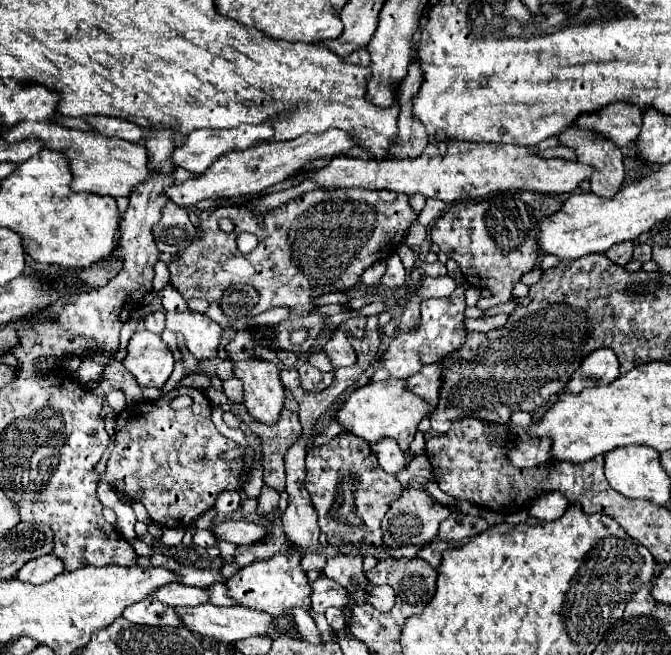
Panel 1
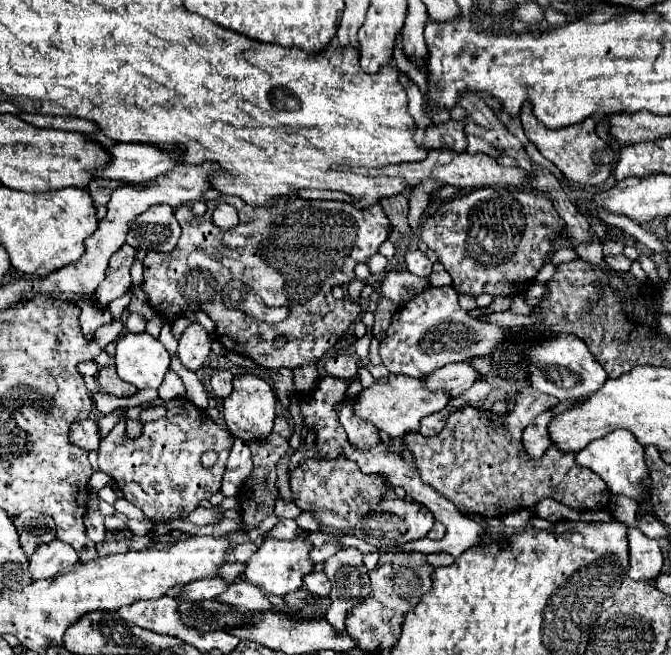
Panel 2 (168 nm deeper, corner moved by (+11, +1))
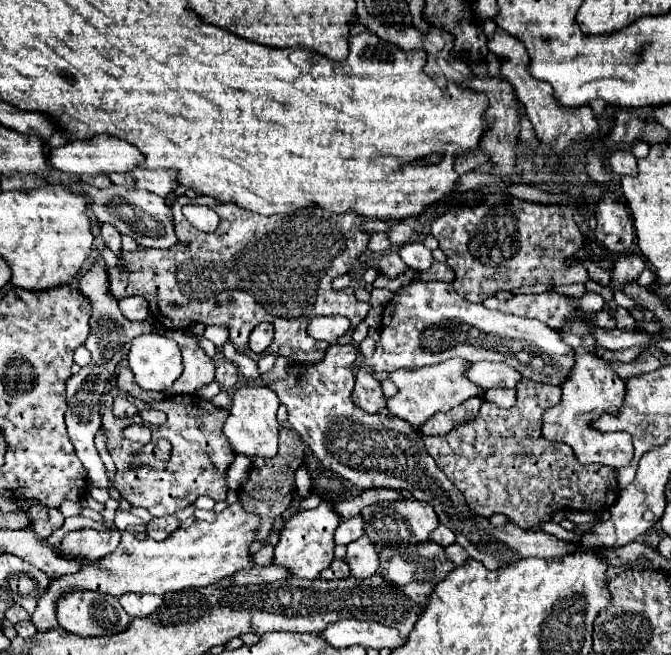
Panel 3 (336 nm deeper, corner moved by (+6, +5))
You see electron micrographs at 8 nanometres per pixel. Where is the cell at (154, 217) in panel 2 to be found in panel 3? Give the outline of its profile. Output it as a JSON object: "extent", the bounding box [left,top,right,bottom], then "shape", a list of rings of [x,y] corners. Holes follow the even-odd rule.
{"extent":[84,185,178,249],"shape":[[[84,185],[84,193],[88,197],[92,219],[96,219],[98,223],[112,223],[120,231],[120,235],[132,237],[138,245],[166,249],[178,243],[174,221],[172,221],[172,207],[162,197],[148,191],[122,189],[118,185],[112,185],[108,189],[96,189]]]}

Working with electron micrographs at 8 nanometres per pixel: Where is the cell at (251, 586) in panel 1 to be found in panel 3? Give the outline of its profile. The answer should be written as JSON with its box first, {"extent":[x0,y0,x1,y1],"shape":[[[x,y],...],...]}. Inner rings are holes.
{"extent":[272,501,340,579],"shape":[[[322,501],[316,509],[310,511],[296,511],[290,521],[280,531],[280,541],[274,547],[274,559],[272,565],[286,567],[290,571],[290,577],[300,579],[316,579],[318,573],[326,567],[330,567],[334,559],[334,529],[340,525],[338,515],[332,511],[332,505]]]}

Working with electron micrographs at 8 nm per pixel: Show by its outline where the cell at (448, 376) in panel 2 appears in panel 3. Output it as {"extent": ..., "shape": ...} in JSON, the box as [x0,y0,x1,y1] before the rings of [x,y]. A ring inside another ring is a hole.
{"extent":[464,363,522,391],"shape":[[[474,363],[466,369],[464,375],[484,391],[492,387],[516,387],[516,383],[522,379],[518,371],[502,363]]]}

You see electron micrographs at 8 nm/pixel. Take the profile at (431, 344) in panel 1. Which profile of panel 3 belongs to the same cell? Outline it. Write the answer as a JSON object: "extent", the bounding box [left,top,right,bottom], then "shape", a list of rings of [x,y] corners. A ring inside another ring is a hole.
{"extent":[366,283,574,385],"shape":[[[412,283],[400,289],[386,305],[382,315],[382,333],[376,343],[376,353],[366,365],[372,371],[418,369],[458,357],[466,363],[496,361],[516,369],[522,377],[562,385],[574,369],[574,347],[562,341],[562,335],[542,321],[488,311],[484,305],[466,301],[454,291],[452,283]]]}

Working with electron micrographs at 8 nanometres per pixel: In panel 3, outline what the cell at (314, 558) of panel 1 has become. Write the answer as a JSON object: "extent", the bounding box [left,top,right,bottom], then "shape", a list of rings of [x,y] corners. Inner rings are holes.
{"extent":[334,517,364,545],"shape":[[[352,517],[350,521],[340,523],[340,527],[338,527],[336,533],[334,533],[334,543],[336,543],[336,545],[348,545],[348,543],[356,541],[356,539],[362,537],[362,535],[364,535],[362,519],[360,519],[360,517]]]}

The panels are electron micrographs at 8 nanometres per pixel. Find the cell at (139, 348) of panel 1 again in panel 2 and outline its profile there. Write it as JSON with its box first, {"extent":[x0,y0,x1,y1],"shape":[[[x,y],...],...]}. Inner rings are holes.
{"extent":[117,333,169,389],"shape":[[[125,333],[117,341],[117,375],[137,389],[157,389],[169,371],[169,361],[167,349],[147,333]]]}

